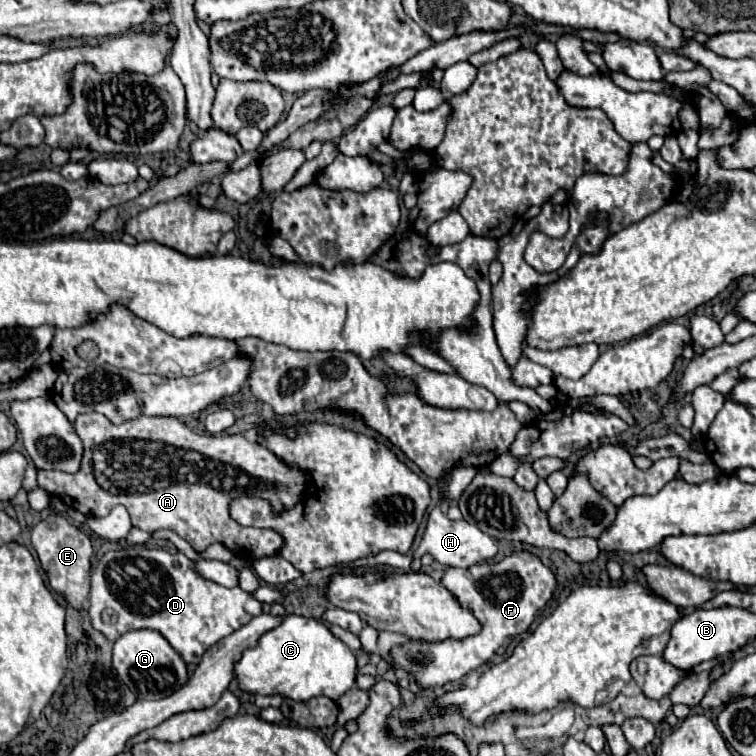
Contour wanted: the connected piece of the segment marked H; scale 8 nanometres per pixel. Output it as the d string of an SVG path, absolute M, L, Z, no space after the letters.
M435 506L427 518L427 530L423 534L419 548L413 552L413 558L421 558L423 554L431 554L443 566L469 568L473 564L493 558L497 554L497 544L491 536L481 532L477 526L465 520L449 520L443 512L439 512L439 506Z

